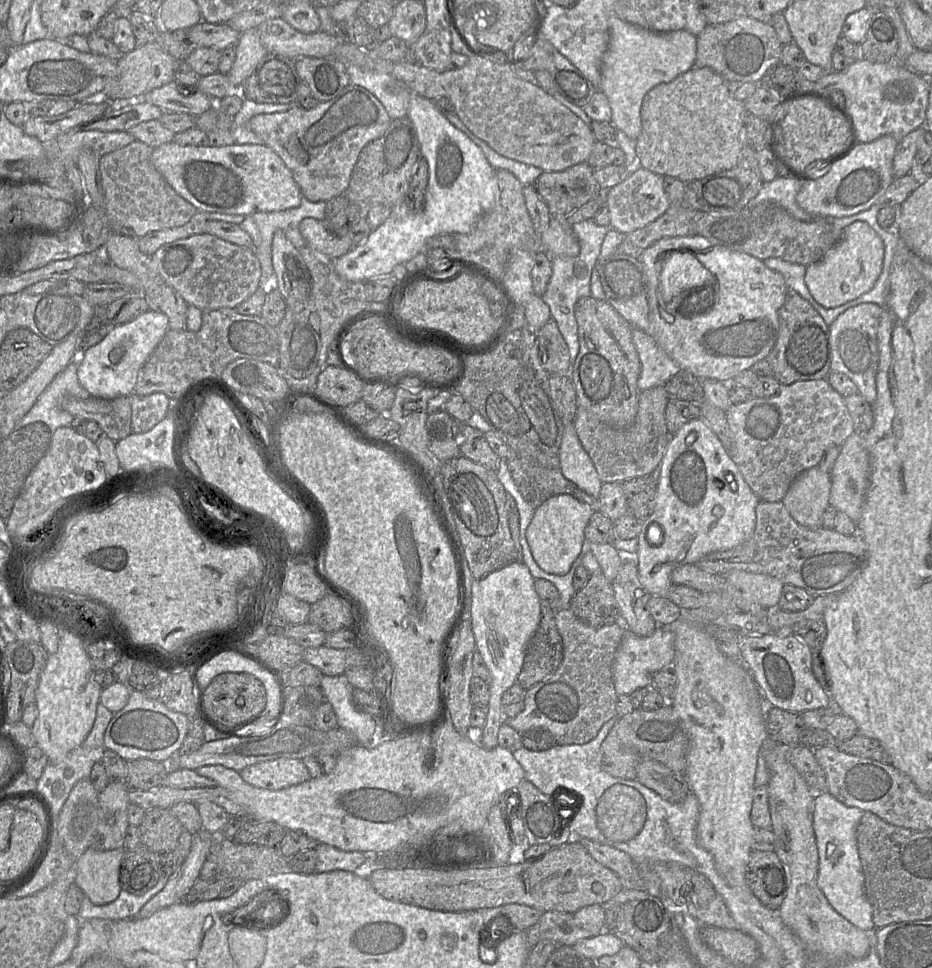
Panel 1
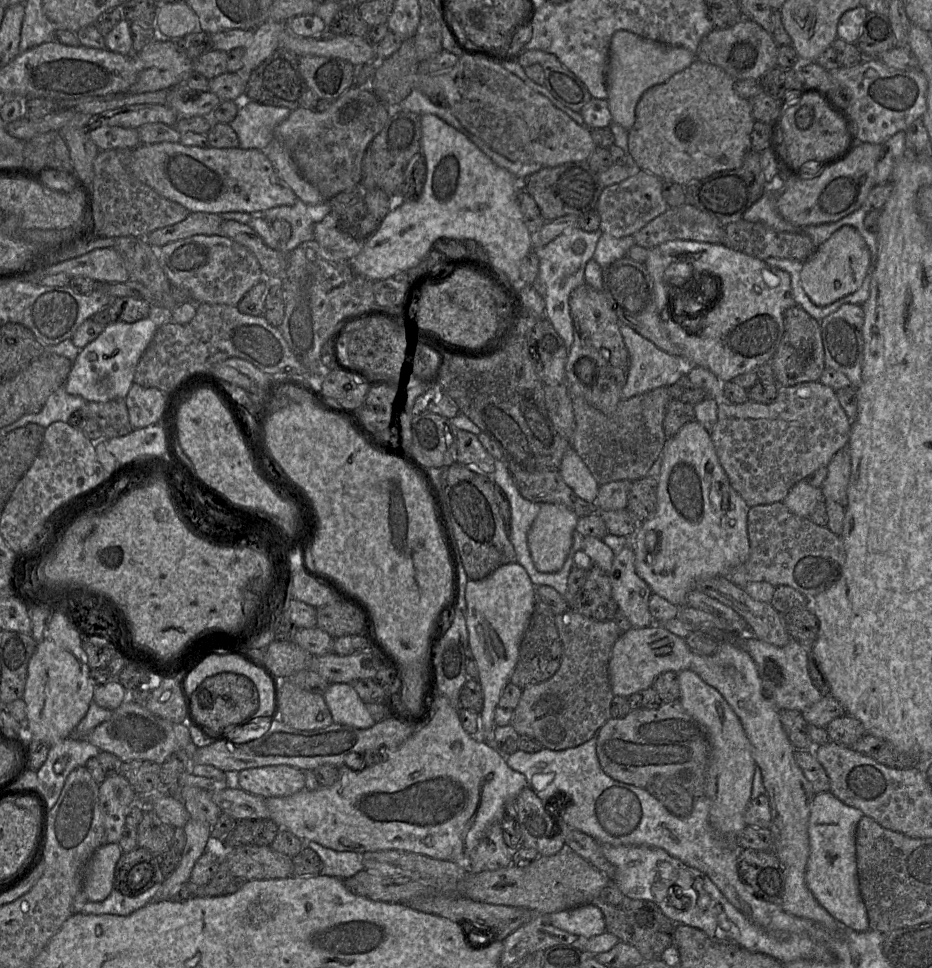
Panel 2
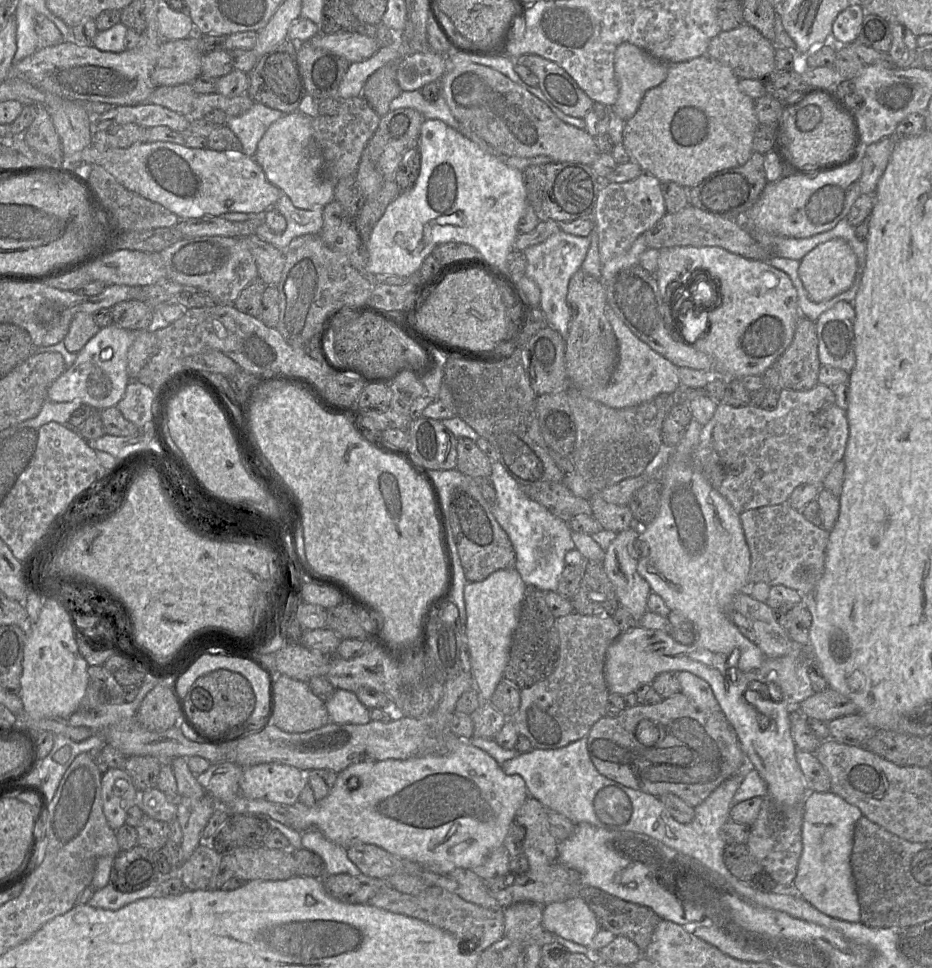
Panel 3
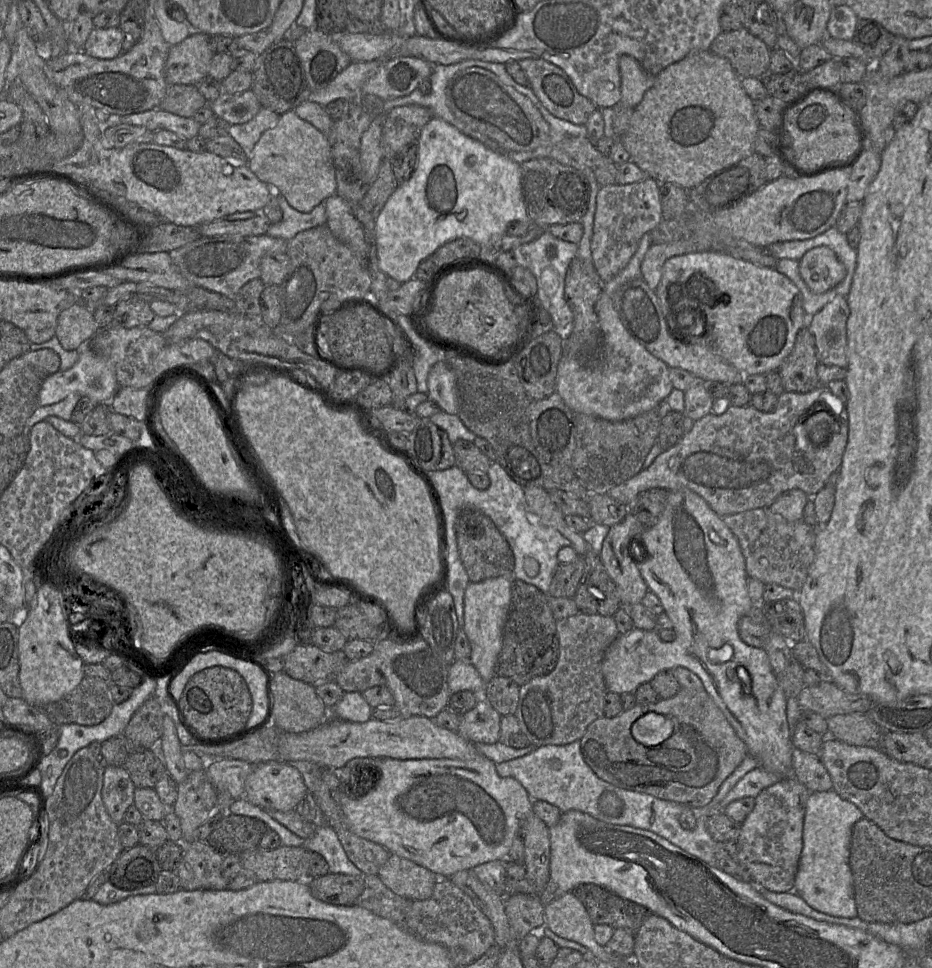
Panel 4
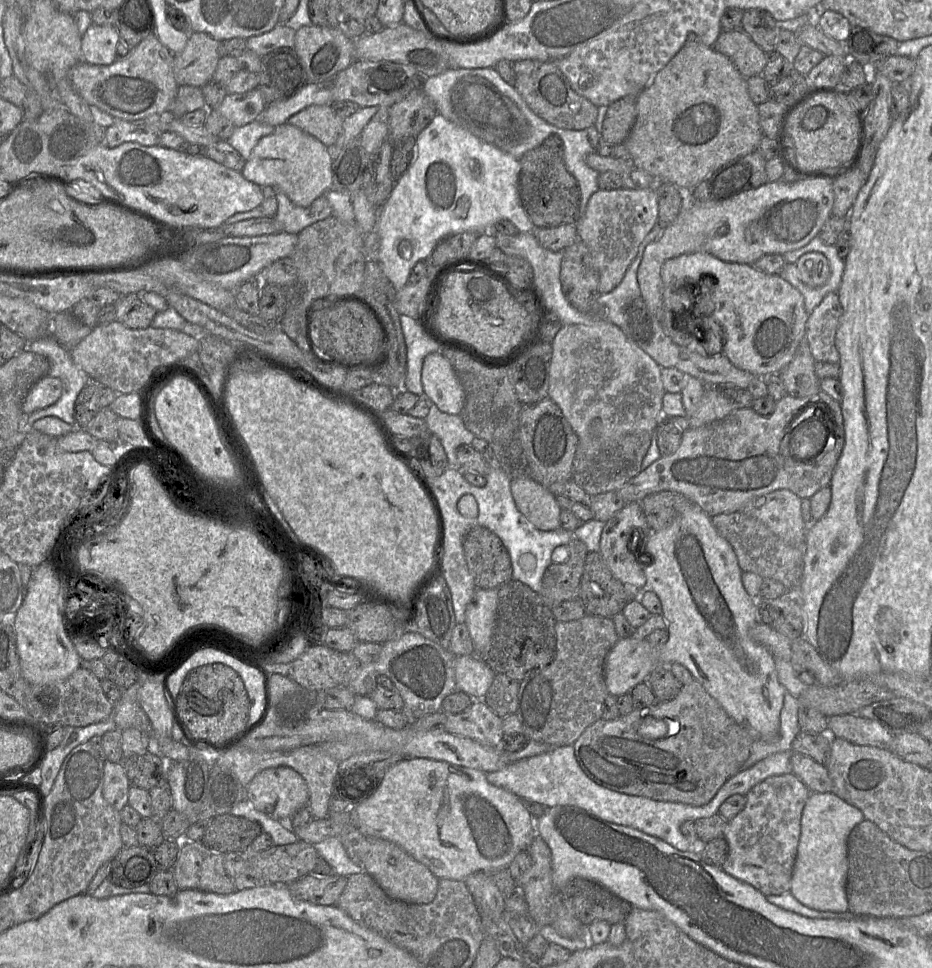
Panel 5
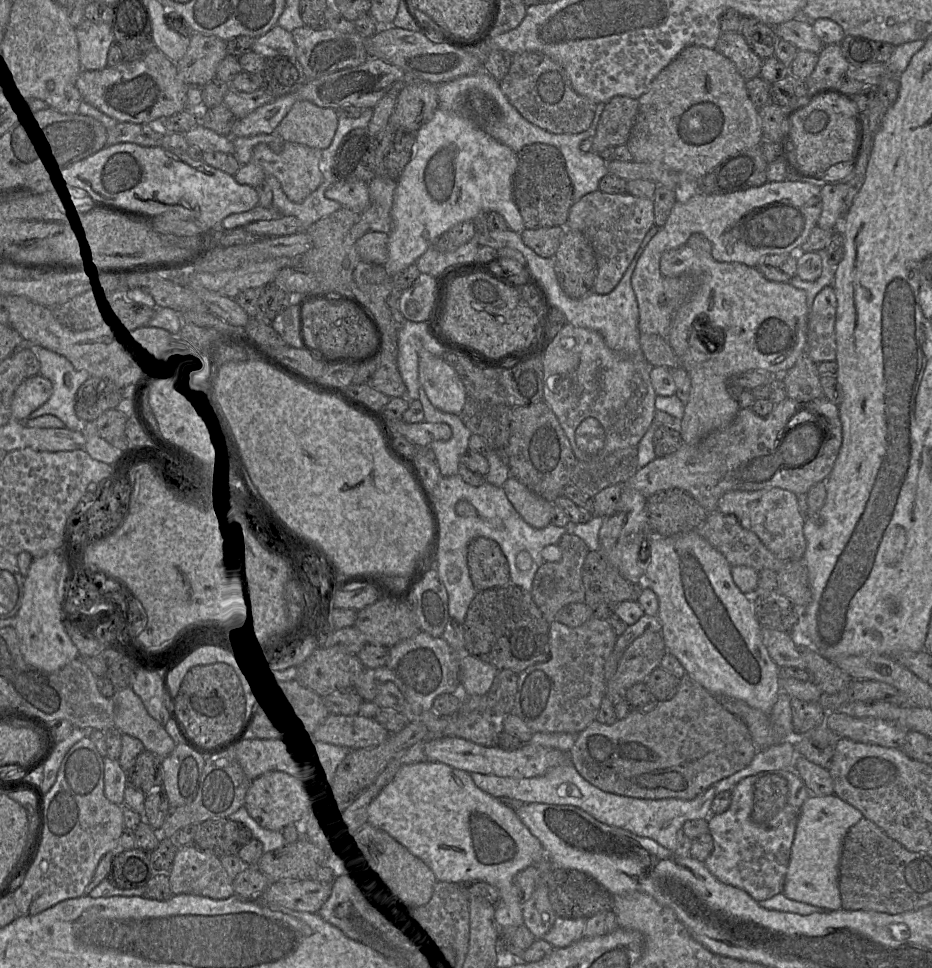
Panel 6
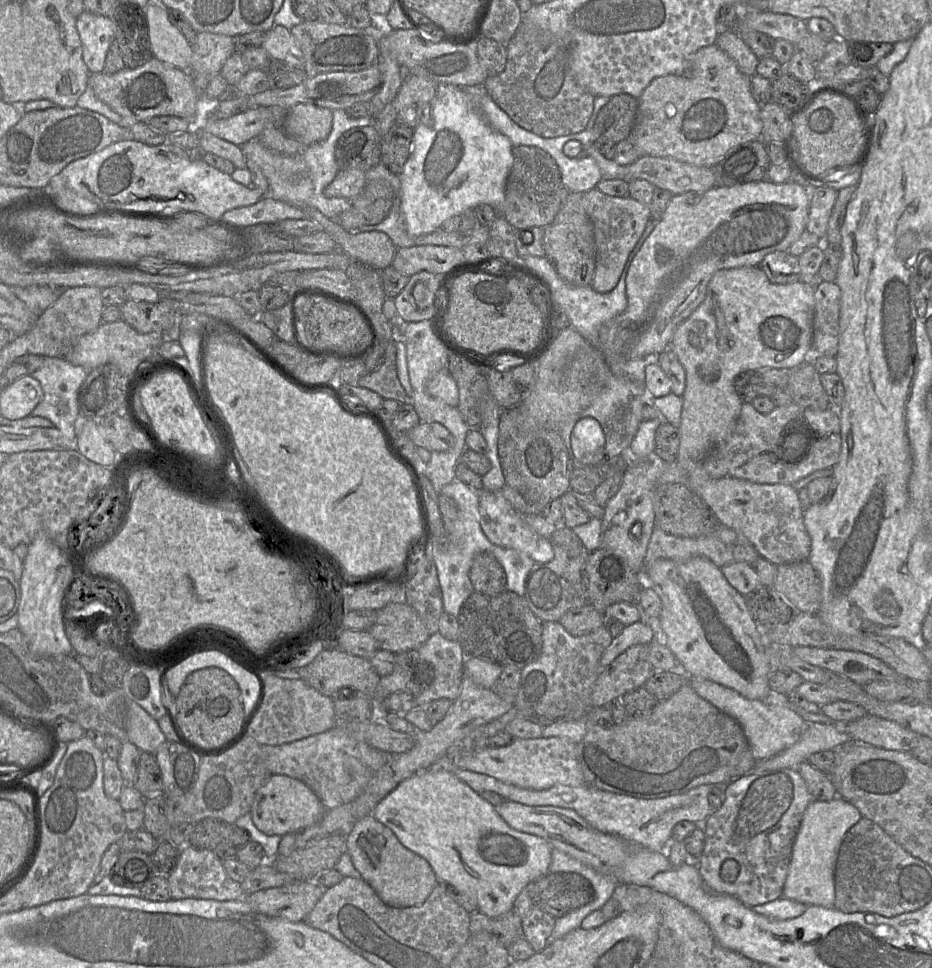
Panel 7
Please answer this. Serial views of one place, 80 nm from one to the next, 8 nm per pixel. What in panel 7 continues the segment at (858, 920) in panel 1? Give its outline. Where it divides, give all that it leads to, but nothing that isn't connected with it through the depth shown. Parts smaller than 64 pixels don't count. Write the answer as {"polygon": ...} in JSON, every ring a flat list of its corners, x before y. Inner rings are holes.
{"polygon":[[813,800,805,810,794,841,783,896,807,906,833,907,834,873,838,851,846,832,862,818,859,810,846,800]]}

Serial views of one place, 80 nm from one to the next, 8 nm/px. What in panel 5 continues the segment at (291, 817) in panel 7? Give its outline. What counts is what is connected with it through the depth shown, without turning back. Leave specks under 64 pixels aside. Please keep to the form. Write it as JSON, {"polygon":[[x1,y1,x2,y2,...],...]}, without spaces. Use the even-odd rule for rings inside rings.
{"polygon":[[275,767,258,773,246,787,246,799,260,812,280,820,289,820,298,810,308,806,309,790,302,776,289,767]]}

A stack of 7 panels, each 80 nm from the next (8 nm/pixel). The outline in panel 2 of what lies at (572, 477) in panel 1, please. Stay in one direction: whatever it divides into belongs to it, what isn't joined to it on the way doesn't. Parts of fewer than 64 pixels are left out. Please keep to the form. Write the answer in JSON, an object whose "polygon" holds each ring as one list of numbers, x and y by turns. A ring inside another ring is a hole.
{"polygon":[[572,447,563,455,559,472,564,482,578,497,587,502,596,501,600,486]]}

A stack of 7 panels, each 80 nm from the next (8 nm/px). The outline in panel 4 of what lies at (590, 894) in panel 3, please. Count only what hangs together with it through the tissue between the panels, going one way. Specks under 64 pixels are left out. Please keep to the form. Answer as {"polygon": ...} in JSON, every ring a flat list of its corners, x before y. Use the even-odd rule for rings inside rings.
{"polygon":[[581,883,581,884,576,885,571,890,571,892,584,905,594,925,605,924,605,925,611,926,613,929,623,928,634,934,642,925,645,917,648,914,653,914,653,913,649,913,649,911,642,905,639,905,631,900,622,898,614,894,613,892,596,884]]}

